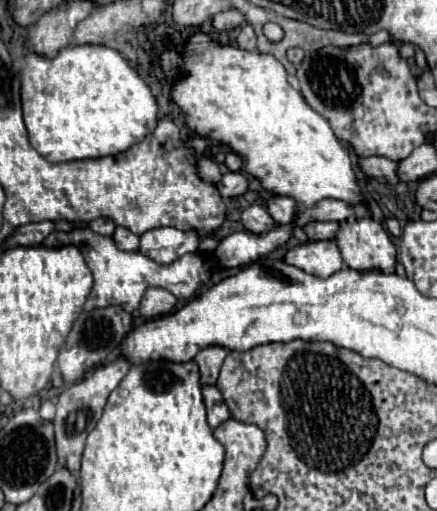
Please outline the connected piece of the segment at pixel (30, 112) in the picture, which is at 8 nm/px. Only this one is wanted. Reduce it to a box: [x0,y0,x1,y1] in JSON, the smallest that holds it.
[21,45,157,163]

